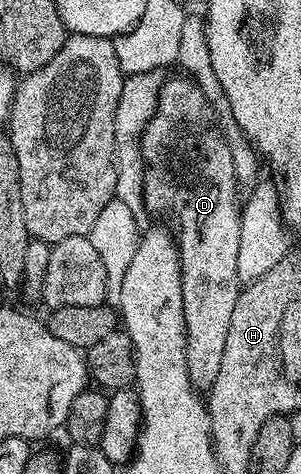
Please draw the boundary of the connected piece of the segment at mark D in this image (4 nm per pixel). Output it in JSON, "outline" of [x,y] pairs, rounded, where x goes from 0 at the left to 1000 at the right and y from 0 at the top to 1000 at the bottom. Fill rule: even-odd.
{"outline":[[[561,160],[545,167],[525,194],[512,243],[468,283],[472,338],[482,348],[475,422],[498,454],[551,451],[561,458],[558,475],[581,496],[588,544],[601,553],[621,793],[658,827],[688,827],[708,814],[714,793],[728,793],[728,776],[741,776],[754,692],[767,692],[781,633],[794,633],[807,610],[787,568],[801,460],[794,418],[787,422],[794,378],[767,338],[767,312],[748,285],[714,264],[691,211],[641,167],[598,162]]]}

